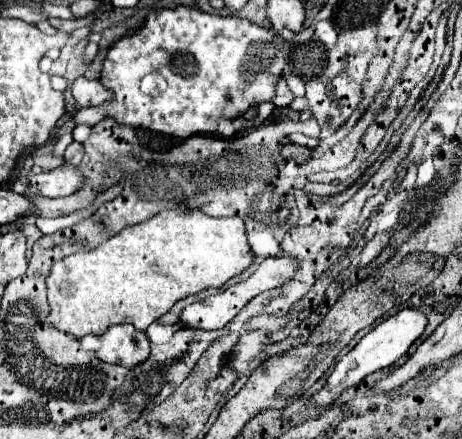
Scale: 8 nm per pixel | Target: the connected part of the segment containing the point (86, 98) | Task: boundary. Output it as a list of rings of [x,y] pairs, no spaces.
[[[77,78],[73,82],[73,98],[79,106],[99,106],[109,102],[111,96],[111,90],[107,90],[99,80]]]

